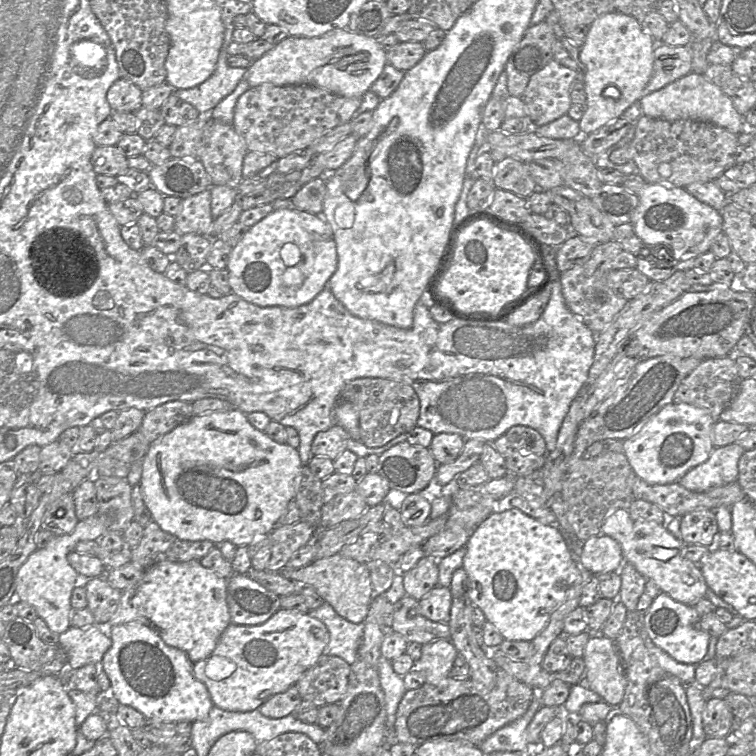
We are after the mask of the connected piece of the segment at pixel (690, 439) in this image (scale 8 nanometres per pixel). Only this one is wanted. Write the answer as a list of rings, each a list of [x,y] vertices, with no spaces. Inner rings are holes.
[[[671,403],[623,441],[623,453],[640,479],[649,484],[672,484],[710,457],[715,448],[712,442],[714,424],[705,409],[686,403]]]

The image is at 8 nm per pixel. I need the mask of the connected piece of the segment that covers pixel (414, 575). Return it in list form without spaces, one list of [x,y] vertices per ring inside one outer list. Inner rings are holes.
[[[424,556],[408,572],[403,574],[406,594],[421,600],[438,585],[439,560]]]

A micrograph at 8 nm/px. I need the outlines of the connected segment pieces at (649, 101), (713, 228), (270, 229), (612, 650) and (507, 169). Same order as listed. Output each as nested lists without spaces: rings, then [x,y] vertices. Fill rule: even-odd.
[[[690,72],[658,91],[644,94],[640,99],[642,114],[668,121],[692,119],[712,123],[732,133],[740,134],[747,126],[722,88],[708,81],[704,75]]]
[[[646,183],[639,194],[639,204],[631,224],[646,246],[669,246],[673,251],[672,258],[679,263],[690,263],[710,251],[715,238],[723,233],[723,218],[718,210],[699,201],[685,188],[673,184]]]
[[[297,209],[275,210],[253,225],[240,242],[232,249],[227,271],[232,293],[249,303],[260,307],[294,308],[310,303],[326,287],[338,266],[338,255],[333,232],[322,215],[313,215]],[[287,243],[298,246],[301,260],[298,264],[286,267],[280,251]]]
[[[589,630],[587,632],[591,638],[584,649],[585,671],[581,679],[585,679],[588,688],[597,693],[605,703],[619,706],[624,697],[627,680],[616,644],[614,640],[605,637],[602,633]]]
[[[511,157],[495,163],[492,183],[495,188],[512,192],[527,198],[537,185],[528,170],[527,164]]]

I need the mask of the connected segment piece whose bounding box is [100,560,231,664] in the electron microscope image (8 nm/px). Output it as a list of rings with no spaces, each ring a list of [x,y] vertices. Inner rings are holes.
[[[198,560],[158,563],[146,570],[143,577],[134,586],[121,592],[122,596],[117,611],[108,623],[100,627],[108,629],[109,626],[132,623],[146,625],[155,630],[167,645],[186,652],[193,664],[207,658],[212,653],[221,634],[231,623],[226,600],[227,579],[203,567]]]

